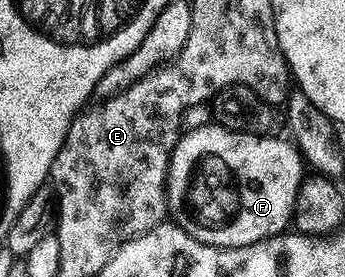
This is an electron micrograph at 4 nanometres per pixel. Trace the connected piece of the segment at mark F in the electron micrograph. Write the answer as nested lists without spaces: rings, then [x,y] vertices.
[[[209,121],[205,127],[194,127],[185,130],[176,148],[172,150],[172,156],[168,158],[168,180],[166,182],[166,211],[171,222],[183,229],[187,235],[192,235],[198,241],[202,241],[211,247],[245,247],[254,245],[263,239],[273,239],[275,235],[283,235],[289,230],[292,223],[292,209],[296,203],[297,189],[306,174],[306,164],[297,148],[287,138],[261,137],[250,133],[238,133],[225,127],[218,126],[214,121]]]

